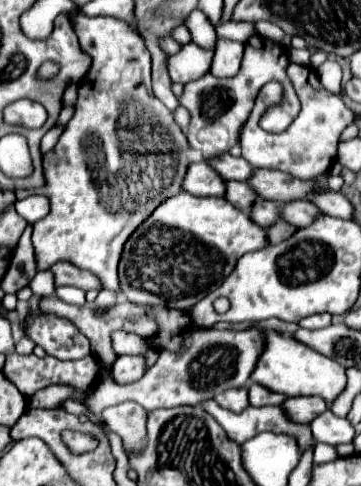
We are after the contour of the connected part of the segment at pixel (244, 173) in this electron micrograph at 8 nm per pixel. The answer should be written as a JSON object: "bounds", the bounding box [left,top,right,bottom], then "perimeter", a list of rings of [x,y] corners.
{"bounds":[209,153,253,181],"perimeter":[[[229,153],[219,155],[209,163],[227,181],[247,181],[251,177],[251,173],[253,173],[253,167],[243,157],[231,157]]]}

